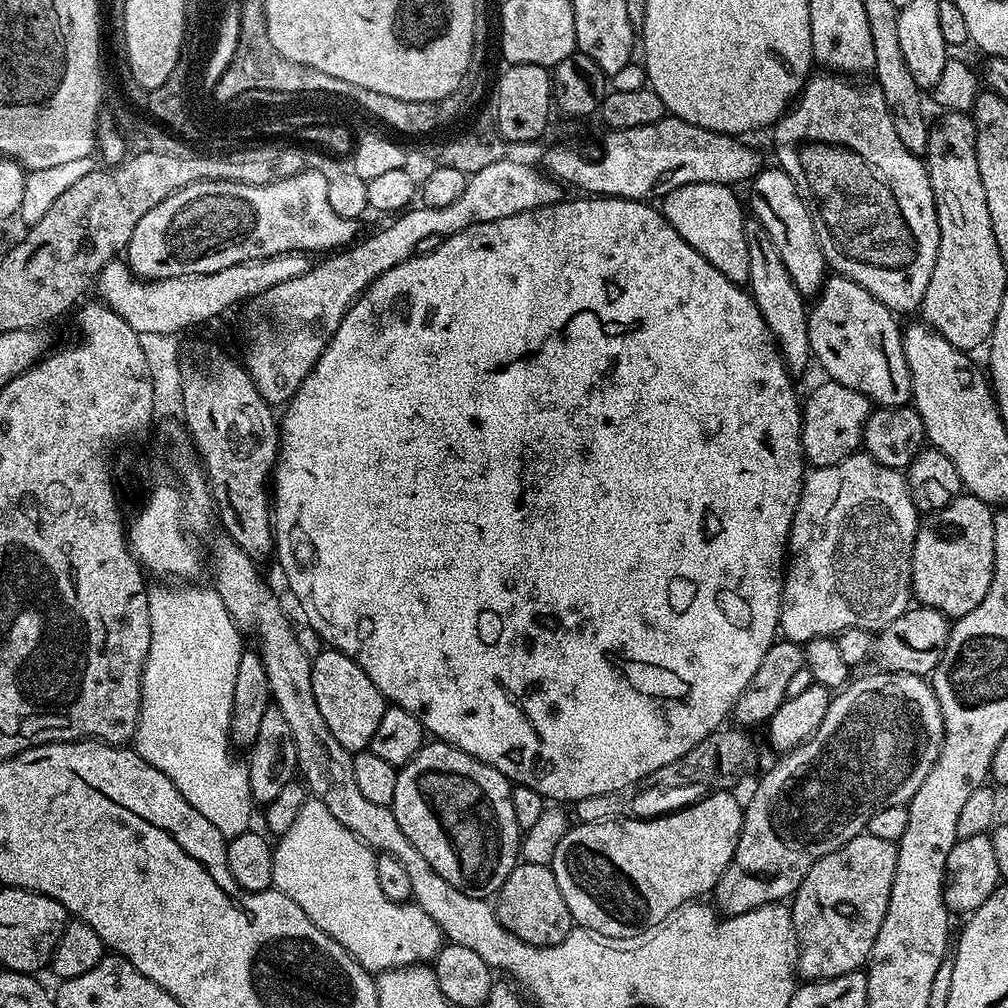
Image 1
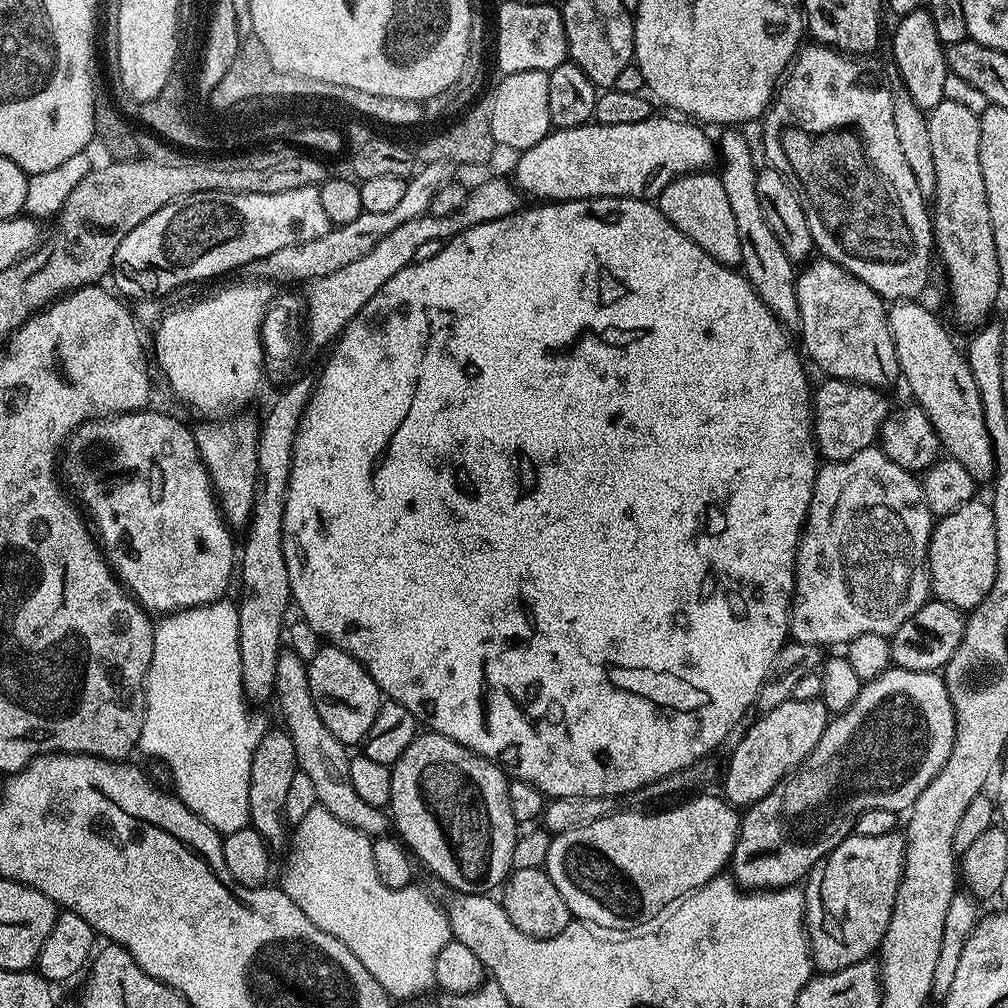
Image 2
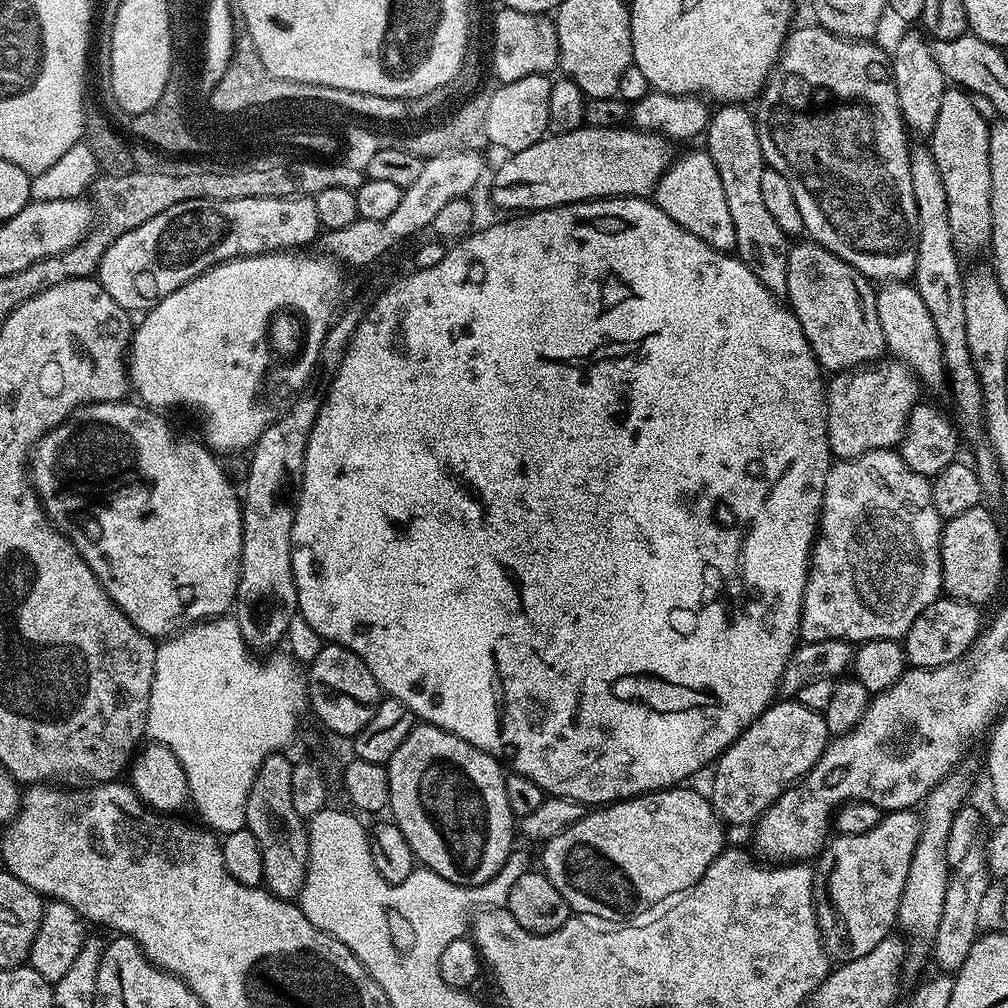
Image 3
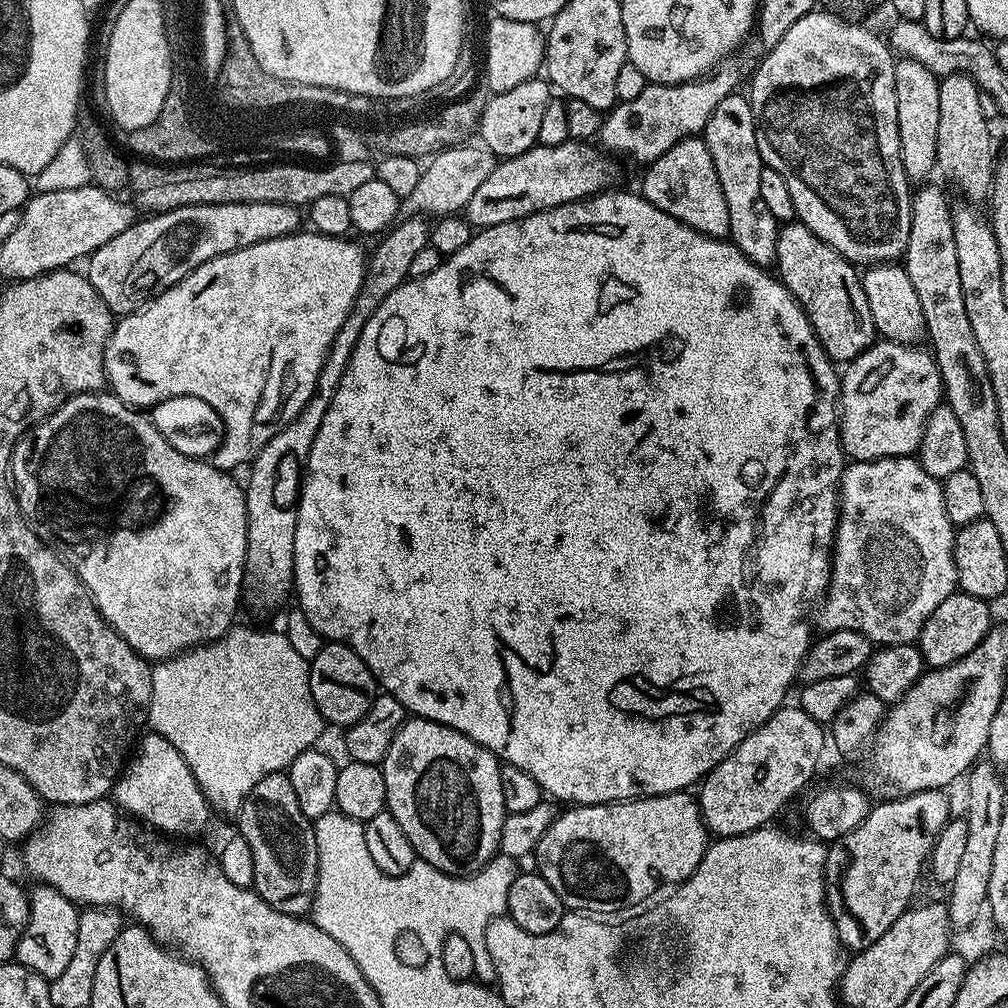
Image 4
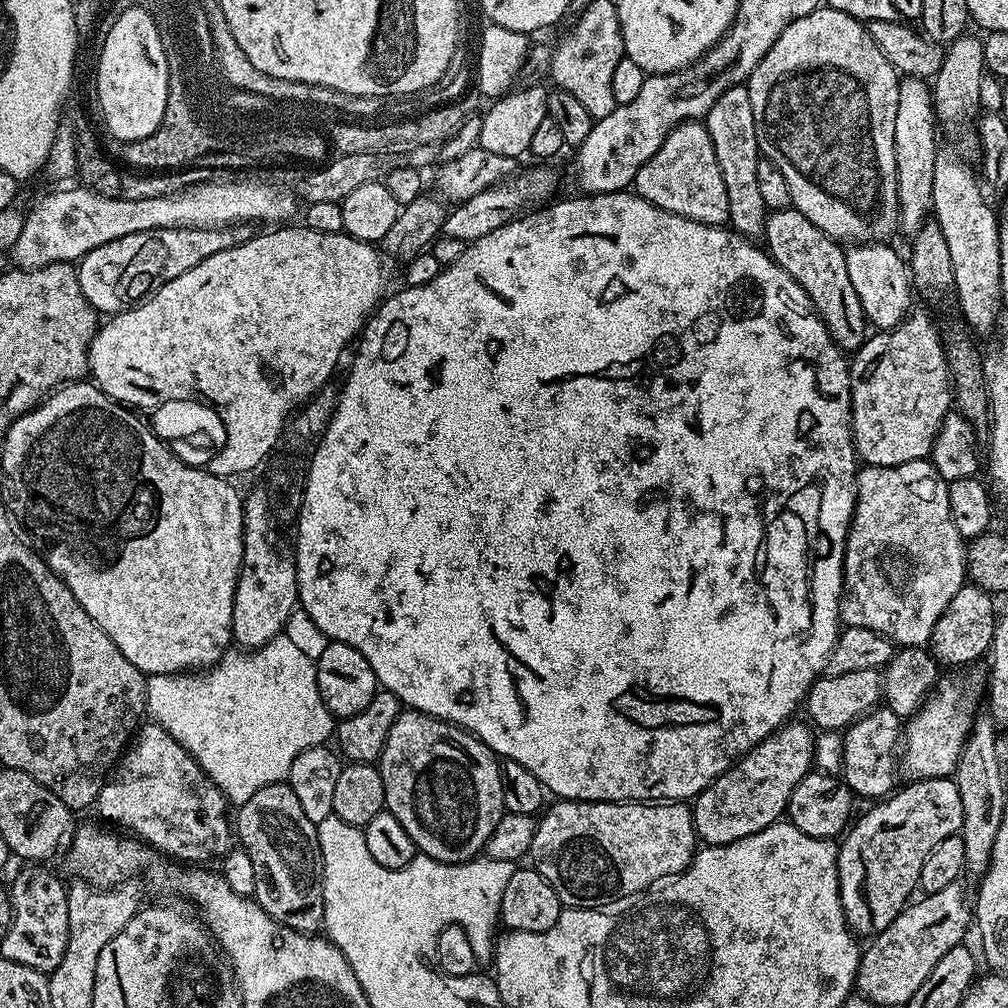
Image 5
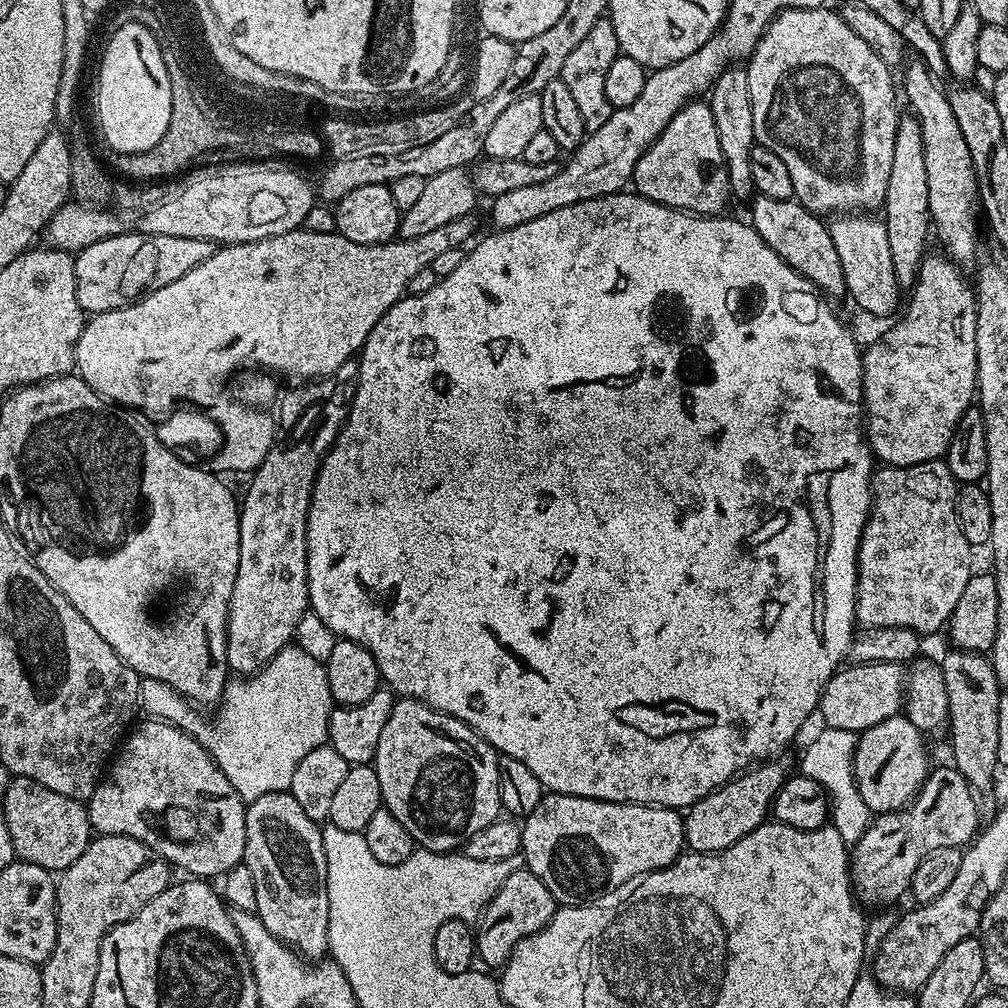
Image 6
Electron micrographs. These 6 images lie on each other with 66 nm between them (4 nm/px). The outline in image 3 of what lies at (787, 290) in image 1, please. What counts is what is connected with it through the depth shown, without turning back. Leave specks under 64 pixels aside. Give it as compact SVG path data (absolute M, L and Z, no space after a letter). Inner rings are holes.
M721 103L720 108L711 113L706 129L708 156L718 166L718 178L722 178L722 190L734 218L735 255L777 298L787 297L786 262L788 261L789 237L785 236L782 226L774 222L766 202L762 199L762 174L765 170L762 146L758 142L758 130L751 111L743 103Z

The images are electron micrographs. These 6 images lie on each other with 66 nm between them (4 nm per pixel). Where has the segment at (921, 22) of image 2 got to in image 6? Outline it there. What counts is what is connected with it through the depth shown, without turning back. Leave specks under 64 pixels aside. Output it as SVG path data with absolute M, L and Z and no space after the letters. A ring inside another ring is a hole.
M911 114L901 115L896 126L894 162L890 162L890 182L882 205L882 219L886 226L886 238L890 238L890 258L894 261L894 274L901 289L911 289L926 255L924 247L928 244L928 236L930 240L926 154L922 146L920 124Z

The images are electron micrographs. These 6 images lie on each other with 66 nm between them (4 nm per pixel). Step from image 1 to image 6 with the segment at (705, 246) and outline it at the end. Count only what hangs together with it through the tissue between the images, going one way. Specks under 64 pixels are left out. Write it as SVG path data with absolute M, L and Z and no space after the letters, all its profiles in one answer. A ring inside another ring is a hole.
M707 102L687 104L670 118L658 138L642 154L642 158L638 158L630 184L646 199L680 212L714 216L725 211L724 203L730 200L726 158L718 142L714 114Z

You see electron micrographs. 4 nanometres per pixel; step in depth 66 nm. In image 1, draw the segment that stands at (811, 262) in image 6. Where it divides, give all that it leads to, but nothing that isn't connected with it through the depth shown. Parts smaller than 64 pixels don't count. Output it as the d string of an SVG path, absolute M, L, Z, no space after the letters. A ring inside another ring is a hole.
M839 274L825 279L814 303L808 309L810 346L815 363L824 367L823 375L850 390L858 390L873 405L905 407L912 399L912 383L897 313L878 302L874 294L862 290L858 282Z

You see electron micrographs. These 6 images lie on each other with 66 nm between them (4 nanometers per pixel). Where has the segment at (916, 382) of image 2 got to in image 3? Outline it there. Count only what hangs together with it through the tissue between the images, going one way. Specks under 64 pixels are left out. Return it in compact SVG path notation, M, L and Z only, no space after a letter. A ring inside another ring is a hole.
M908 282L885 283L876 293L876 305L887 351L899 357L925 389L943 385L946 373L942 342L938 342L938 330L930 319L930 310L926 310L926 302L922 302L915 287Z

